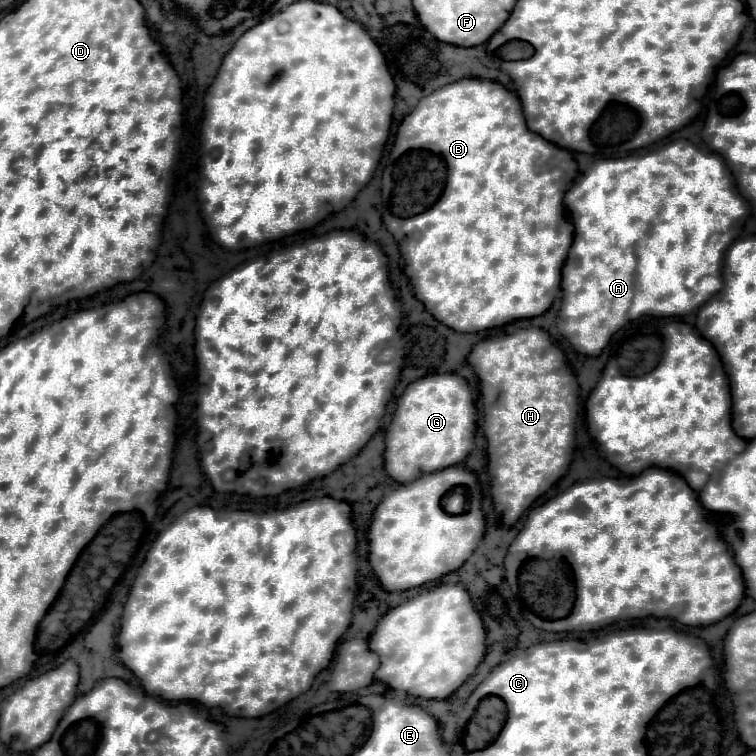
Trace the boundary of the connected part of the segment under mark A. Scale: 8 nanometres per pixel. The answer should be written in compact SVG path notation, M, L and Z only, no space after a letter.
M687 140L669 142L659 150L629 152L629 154L615 158L615 160L611 160L611 158L609 160L597 160L591 166L589 172L565 196L565 208L575 218L575 240L573 240L573 246L569 250L567 266L563 266L561 288L563 288L565 294L561 298L561 310L559 310L557 326L559 326L559 332L571 342L571 346L575 350L579 350L583 354L589 354L589 356L599 356L601 350L607 346L609 338L619 328L623 328L627 322L631 322L635 318L641 318L641 316L647 316L647 314L649 316L659 316L659 318L663 318L663 316L685 316L685 314L693 312L695 308L703 306L709 298L713 298L721 290L721 270L723 270L725 252L727 252L729 244L733 242L733 224L739 218L744 218L748 214L749 207L747 200L743 200L743 196L737 192L735 180L733 180L733 176L727 168L725 160L721 158L721 154L713 152L713 150L701 150Z

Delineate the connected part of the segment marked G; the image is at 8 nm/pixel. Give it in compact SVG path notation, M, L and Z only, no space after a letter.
M431 374L415 380L407 386L403 396L397 402L397 410L393 422L387 430L387 448L385 448L385 470L397 482L411 482L411 478L419 478L419 474L431 474L435 470L443 470L447 466L455 466L463 462L473 450L477 430L477 406L473 402L471 386L459 374Z

